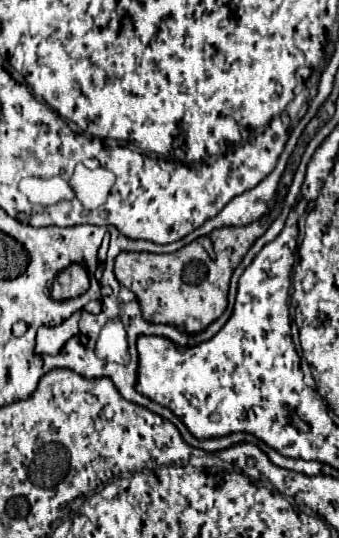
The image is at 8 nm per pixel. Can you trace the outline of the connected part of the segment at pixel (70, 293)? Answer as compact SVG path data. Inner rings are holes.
M70 265L52 283L52 297L56 301L66 301L80 297L90 287L88 273L82 265Z

